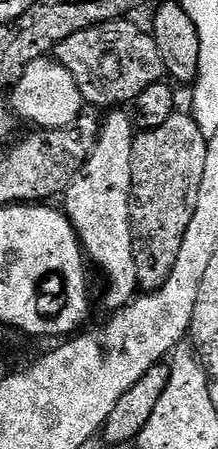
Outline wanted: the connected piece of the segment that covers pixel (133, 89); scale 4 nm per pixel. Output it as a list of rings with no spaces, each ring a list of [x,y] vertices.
[[[132,19],[107,21],[94,27],[86,27],[70,39],[62,39],[54,50],[54,60],[78,83],[85,102],[92,107],[124,107],[132,102],[146,87],[164,81],[166,74],[162,55],[151,32],[139,29]]]

